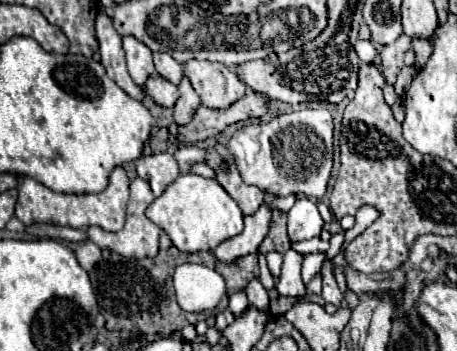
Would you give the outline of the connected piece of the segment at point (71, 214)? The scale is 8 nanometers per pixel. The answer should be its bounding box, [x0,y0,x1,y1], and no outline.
[16,167,130,231]

